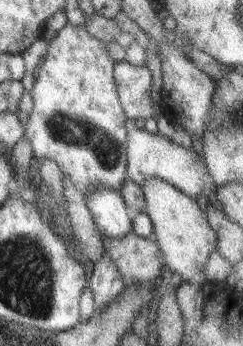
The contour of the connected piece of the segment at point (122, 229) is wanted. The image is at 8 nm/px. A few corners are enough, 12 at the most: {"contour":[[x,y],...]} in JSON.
{"contour":[[100,186],[85,196],[96,226],[108,238],[133,232],[120,191]]}

